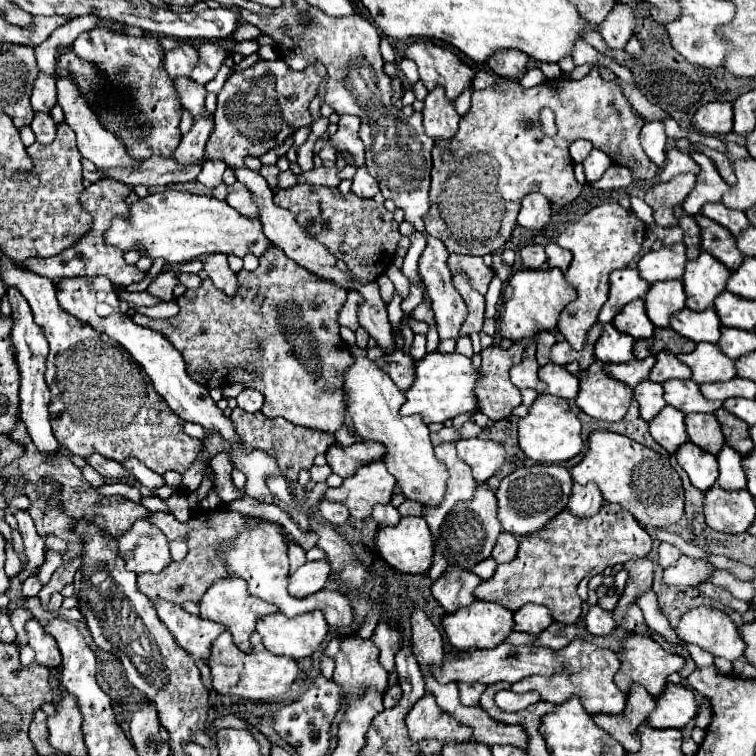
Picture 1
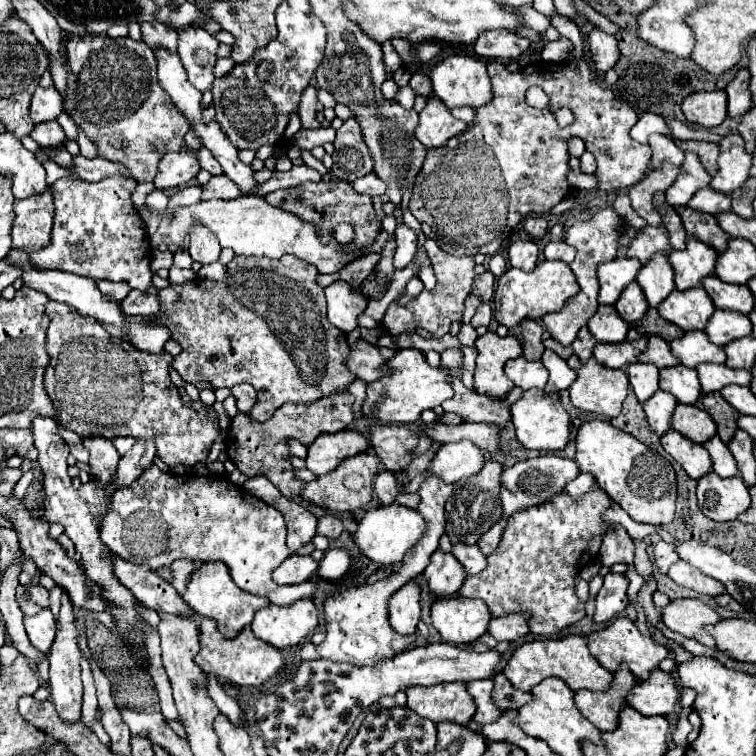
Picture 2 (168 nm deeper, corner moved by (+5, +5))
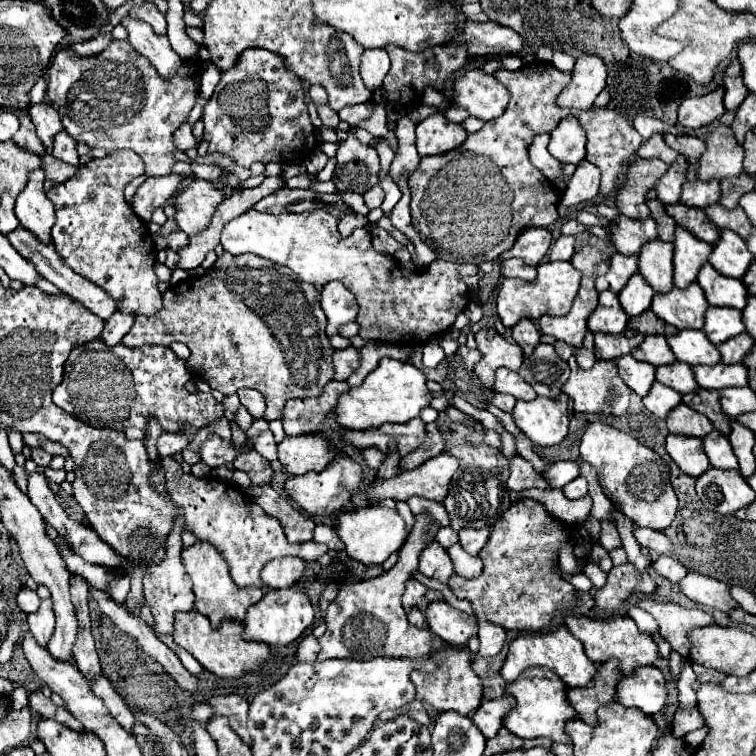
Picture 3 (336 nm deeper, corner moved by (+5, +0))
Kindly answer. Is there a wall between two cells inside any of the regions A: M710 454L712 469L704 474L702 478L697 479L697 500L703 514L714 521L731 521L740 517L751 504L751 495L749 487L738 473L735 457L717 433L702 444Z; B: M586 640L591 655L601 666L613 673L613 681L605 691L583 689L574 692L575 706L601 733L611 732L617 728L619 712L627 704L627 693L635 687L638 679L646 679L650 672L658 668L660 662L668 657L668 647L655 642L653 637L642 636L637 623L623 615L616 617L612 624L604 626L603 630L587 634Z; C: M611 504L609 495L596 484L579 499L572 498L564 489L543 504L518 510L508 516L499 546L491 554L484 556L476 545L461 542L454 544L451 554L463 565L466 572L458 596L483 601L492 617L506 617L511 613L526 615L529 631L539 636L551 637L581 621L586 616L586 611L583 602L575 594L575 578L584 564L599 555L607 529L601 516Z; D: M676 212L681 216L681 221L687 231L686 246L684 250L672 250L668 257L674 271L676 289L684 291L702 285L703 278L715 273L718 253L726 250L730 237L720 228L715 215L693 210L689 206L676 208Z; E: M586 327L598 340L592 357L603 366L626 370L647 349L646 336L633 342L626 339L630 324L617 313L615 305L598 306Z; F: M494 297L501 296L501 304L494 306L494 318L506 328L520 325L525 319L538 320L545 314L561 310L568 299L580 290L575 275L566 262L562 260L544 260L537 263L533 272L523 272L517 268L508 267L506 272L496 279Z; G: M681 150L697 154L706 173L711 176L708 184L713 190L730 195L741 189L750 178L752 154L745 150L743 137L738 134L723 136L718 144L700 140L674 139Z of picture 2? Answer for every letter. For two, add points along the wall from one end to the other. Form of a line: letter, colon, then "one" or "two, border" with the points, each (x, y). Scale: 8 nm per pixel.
A: two, border (711, 469), (720, 477), (730, 477), (738, 474)
B: two, border (612, 672), (623, 662), (637, 679)
C: two, border (486, 556), (486, 565), (481, 571), (466, 575)
D: two, border (687, 235), (694, 235), (710, 245), (717, 253)
E: two, border (626, 339), (616, 343), (598, 342)
F: one
G: two, border (718, 144), (717, 170), (712, 177)

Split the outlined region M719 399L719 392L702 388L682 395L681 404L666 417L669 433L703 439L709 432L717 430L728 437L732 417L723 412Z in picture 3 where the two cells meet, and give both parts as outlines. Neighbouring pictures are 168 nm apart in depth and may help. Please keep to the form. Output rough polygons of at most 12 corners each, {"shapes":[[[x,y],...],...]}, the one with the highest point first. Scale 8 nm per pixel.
{"shapes":[[[699,388],[682,402],[728,437],[732,417],[723,412],[719,392]],[[685,403],[666,417],[670,434],[703,439],[714,431],[709,419]]]}

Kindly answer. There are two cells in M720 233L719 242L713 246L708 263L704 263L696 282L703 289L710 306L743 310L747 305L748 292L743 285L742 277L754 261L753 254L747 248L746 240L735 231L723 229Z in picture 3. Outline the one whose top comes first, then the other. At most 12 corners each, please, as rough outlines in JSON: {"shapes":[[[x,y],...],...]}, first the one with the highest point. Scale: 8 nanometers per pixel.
{"shapes":[[[720,230],[708,262],[742,279],[754,258],[746,240]],[[708,262],[696,282],[710,306],[745,309],[742,279],[725,277]]]}

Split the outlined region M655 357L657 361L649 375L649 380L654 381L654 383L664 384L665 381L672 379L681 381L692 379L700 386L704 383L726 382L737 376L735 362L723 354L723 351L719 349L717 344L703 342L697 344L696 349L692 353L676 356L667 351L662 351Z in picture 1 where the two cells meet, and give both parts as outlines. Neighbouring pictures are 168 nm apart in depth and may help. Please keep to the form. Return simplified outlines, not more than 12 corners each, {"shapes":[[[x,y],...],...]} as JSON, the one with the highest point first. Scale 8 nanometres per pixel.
{"shapes":[[[700,343],[677,359],[698,385],[737,376],[717,344]],[[662,351],[649,375],[654,383],[692,378],[676,355]]]}

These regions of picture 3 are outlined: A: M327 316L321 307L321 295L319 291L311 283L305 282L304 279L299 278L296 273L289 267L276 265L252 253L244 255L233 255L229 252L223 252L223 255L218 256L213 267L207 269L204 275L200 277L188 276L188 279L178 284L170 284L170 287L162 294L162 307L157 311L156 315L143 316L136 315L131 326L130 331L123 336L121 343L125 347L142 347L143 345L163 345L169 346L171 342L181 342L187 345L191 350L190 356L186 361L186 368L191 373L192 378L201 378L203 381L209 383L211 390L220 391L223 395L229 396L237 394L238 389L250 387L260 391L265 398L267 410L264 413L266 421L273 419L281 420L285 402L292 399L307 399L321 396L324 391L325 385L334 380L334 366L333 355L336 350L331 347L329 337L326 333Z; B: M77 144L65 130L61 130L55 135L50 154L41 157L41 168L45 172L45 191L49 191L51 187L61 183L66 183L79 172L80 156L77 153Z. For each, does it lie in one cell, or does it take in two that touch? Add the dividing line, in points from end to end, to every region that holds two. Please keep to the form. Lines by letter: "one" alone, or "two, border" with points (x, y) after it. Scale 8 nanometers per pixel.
A: one
B: two, border (50, 154), (64, 162), (78, 166)

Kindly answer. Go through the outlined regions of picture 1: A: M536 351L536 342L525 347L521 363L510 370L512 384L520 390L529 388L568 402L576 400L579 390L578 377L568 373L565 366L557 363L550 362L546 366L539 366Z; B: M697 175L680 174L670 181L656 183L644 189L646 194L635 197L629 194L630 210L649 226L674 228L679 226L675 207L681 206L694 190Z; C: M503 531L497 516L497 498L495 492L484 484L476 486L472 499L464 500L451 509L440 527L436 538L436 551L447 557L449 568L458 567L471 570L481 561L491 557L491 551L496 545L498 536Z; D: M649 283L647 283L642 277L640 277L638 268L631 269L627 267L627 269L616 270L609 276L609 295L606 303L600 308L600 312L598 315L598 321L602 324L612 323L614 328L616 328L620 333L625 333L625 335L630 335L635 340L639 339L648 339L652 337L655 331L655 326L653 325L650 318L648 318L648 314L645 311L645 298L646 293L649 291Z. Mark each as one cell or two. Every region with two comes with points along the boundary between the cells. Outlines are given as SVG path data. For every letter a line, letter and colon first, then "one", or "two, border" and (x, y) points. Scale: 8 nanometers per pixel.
A: two, border (539, 366), (538, 377), (544, 384), (543, 393)
B: two, border (642, 196), (642, 199), (652, 210), (653, 219), (657, 225)
C: one
D: two, border (642, 299), (636, 298), (631, 301), (612, 322)

